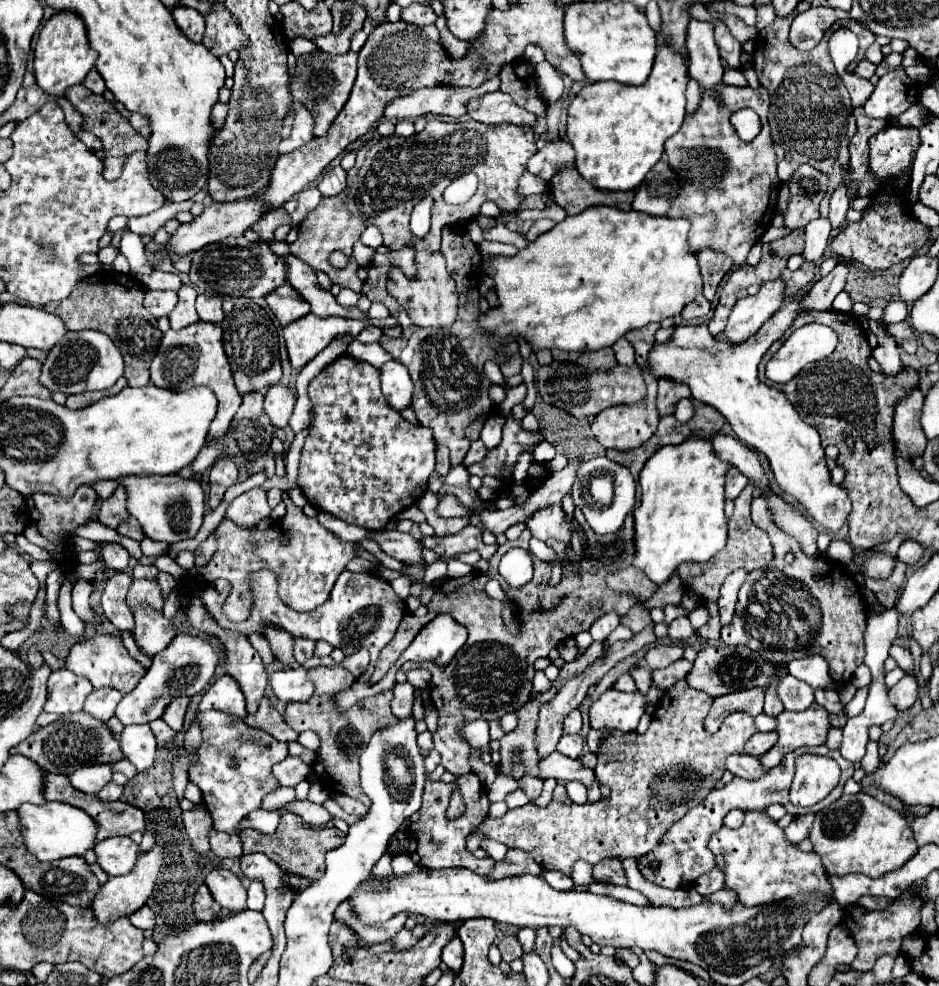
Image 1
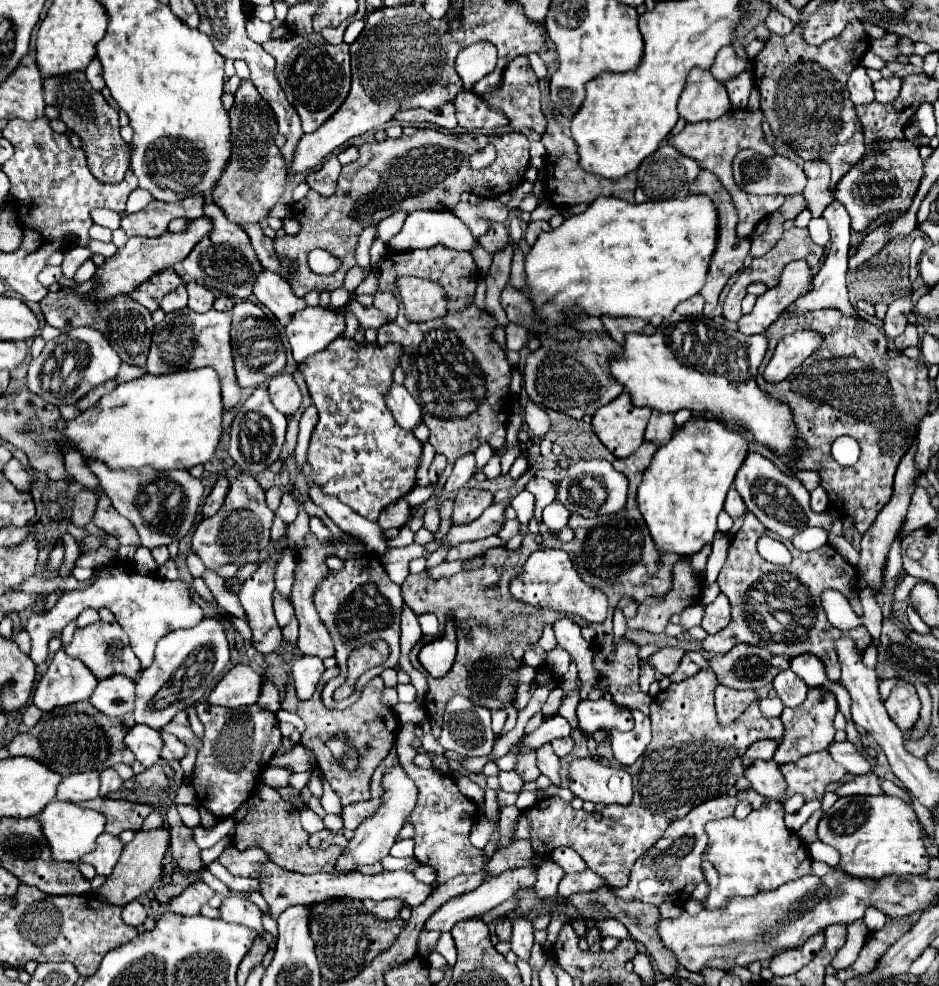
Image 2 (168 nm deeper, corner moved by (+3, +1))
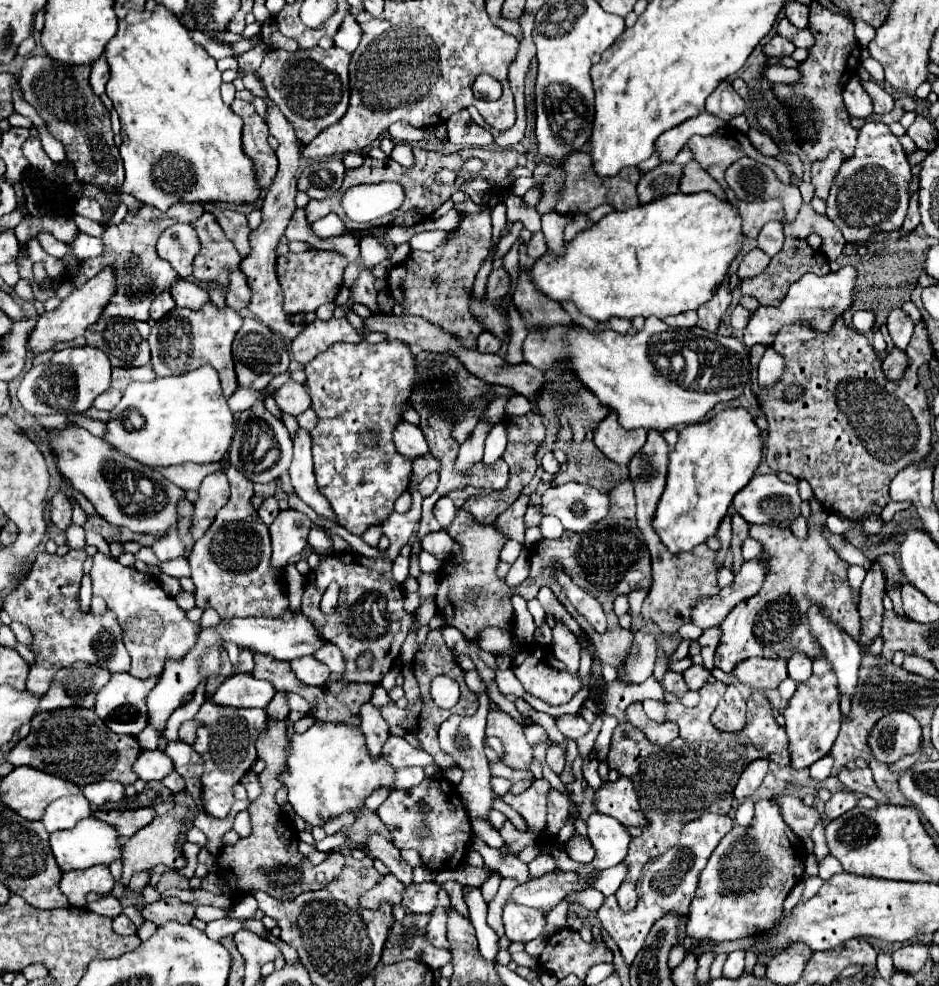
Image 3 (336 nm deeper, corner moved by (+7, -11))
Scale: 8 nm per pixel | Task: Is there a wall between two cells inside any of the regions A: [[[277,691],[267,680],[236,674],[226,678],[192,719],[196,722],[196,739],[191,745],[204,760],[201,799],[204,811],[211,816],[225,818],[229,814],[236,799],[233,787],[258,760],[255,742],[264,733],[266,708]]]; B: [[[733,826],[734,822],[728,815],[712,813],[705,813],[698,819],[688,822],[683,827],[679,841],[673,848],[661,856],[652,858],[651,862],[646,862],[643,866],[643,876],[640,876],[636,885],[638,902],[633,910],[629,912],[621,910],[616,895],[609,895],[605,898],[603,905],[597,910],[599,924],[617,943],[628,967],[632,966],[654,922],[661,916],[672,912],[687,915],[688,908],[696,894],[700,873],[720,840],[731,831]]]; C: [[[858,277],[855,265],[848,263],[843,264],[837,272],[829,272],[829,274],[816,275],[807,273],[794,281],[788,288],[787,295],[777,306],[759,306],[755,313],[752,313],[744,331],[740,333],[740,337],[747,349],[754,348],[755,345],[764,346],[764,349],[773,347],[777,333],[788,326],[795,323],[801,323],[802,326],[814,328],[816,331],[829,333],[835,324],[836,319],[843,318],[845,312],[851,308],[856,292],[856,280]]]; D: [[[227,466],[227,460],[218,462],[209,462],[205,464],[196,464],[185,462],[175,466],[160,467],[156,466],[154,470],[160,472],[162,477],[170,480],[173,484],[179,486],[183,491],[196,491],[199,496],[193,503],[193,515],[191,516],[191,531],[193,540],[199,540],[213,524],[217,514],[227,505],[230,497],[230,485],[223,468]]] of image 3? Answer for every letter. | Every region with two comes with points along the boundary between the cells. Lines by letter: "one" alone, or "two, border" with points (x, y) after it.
A: two, border (209, 699), (217, 704), (232, 707), (259, 707), (265, 709)
B: one
C: one
D: two, border (222, 470), (209, 473), (200, 482), (197, 490)

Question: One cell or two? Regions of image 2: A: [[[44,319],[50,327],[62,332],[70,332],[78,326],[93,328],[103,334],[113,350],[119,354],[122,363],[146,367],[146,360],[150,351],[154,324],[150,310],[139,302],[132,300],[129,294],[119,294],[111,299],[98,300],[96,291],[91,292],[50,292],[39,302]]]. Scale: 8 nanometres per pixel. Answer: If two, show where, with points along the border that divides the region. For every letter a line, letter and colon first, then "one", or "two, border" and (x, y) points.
A: one

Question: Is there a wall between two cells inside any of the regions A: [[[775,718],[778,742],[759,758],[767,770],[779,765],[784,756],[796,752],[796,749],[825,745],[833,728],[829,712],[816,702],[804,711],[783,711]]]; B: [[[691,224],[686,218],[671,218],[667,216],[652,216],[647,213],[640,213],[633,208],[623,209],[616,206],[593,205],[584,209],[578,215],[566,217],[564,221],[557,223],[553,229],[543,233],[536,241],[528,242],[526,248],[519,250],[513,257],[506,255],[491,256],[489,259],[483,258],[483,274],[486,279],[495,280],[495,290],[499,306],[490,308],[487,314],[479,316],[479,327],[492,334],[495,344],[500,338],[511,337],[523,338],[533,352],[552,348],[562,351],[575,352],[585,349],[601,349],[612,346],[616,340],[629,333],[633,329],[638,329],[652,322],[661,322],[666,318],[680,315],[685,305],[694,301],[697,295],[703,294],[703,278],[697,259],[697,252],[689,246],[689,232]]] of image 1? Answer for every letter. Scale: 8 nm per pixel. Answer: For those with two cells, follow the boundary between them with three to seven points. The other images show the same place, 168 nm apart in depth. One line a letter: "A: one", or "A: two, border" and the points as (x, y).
A: one
B: one

